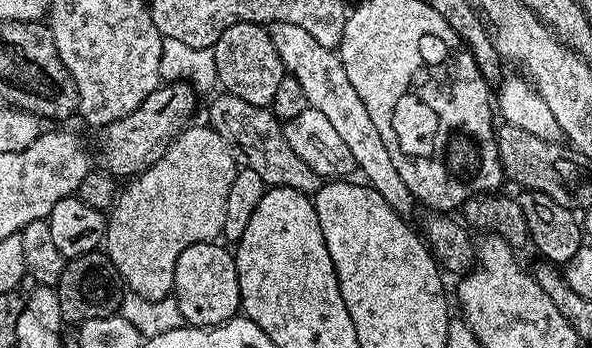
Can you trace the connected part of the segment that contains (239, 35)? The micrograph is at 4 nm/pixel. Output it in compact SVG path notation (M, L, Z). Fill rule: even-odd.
M258 22L233 24L229 28L225 28L225 32L221 32L213 49L216 58L218 85L226 93L245 100L245 104L270 107L285 71L268 27Z

